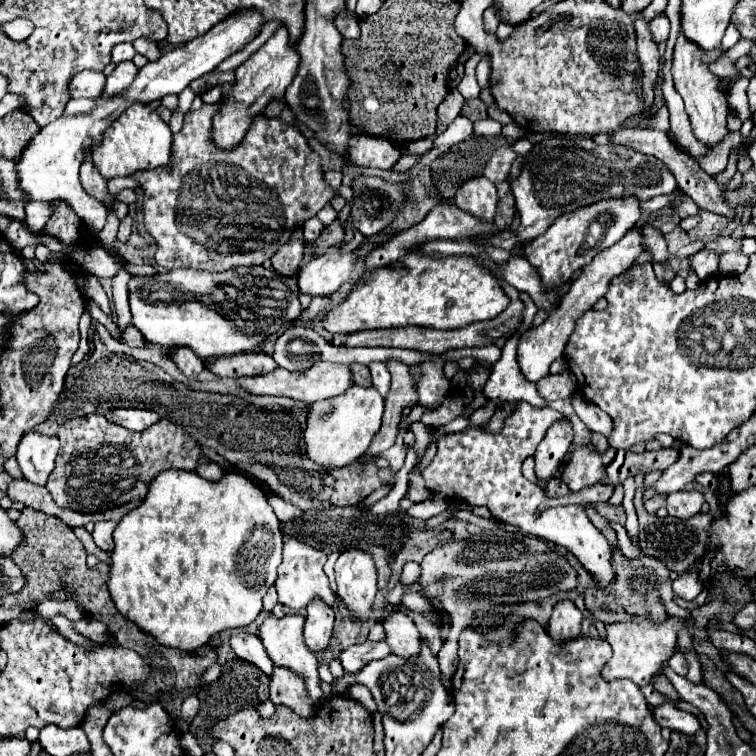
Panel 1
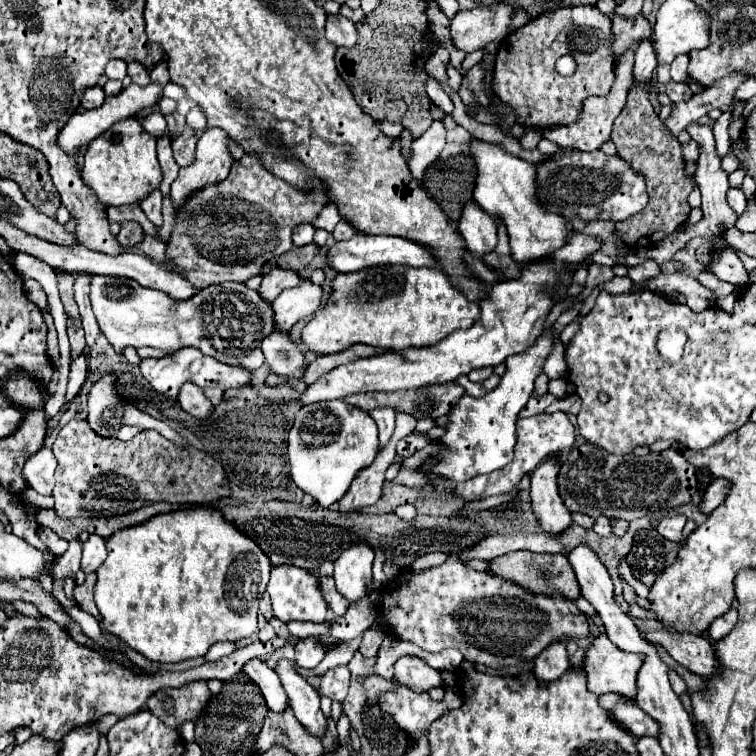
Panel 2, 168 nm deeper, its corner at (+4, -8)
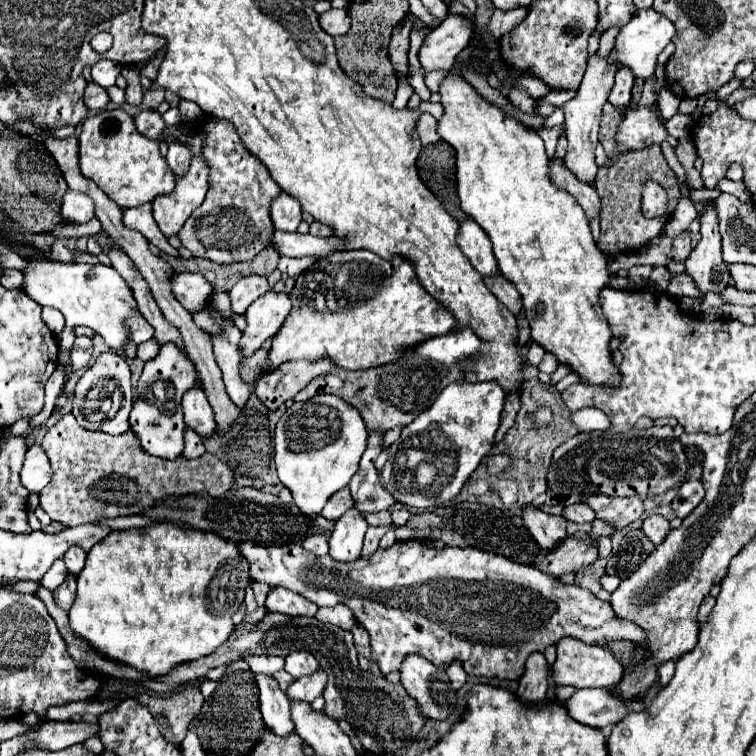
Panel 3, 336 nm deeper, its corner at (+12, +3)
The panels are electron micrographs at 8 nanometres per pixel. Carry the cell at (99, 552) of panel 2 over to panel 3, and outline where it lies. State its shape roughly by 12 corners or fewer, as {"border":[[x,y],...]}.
{"border":[[72,549],[64,555],[66,569],[78,575],[84,567],[86,553]]}

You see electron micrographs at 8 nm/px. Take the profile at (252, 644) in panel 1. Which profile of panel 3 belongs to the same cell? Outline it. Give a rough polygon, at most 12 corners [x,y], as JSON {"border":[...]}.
{"border":[[258,673],[260,711],[278,737],[290,735],[288,697],[268,675]]}

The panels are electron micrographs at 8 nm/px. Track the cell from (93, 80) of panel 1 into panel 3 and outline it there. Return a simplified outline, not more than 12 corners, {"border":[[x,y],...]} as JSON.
{"border":[[88,83],[84,101],[88,109],[102,111],[110,103],[104,87]]}

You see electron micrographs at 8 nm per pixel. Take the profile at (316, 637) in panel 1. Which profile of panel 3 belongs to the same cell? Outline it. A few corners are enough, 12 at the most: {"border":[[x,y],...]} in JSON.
{"border":[[290,653],[284,669],[300,679],[318,671],[312,653]]}

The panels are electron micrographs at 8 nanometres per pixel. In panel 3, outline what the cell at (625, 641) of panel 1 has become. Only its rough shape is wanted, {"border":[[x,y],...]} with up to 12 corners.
{"border":[[556,643],[556,685],[612,689],[622,665],[600,645]]}

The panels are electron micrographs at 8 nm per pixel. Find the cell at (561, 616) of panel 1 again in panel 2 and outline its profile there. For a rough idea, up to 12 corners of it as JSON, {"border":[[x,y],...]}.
{"border":[[564,640],[552,642],[534,662],[540,682],[552,682],[570,666]]}

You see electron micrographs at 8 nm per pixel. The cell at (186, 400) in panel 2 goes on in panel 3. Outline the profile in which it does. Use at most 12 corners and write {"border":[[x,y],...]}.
{"border":[[202,389],[184,393],[184,421],[200,437],[214,435],[214,411]]}

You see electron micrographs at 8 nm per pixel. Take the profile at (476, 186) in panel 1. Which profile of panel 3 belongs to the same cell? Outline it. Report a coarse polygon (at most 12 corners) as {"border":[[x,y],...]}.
{"border":[[470,217],[458,247],[482,277],[498,273],[488,235]]}

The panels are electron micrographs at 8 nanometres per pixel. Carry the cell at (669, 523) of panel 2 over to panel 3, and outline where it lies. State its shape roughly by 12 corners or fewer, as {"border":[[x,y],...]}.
{"border":[[652,515],[642,531],[654,545],[666,539],[670,525],[664,517]]}

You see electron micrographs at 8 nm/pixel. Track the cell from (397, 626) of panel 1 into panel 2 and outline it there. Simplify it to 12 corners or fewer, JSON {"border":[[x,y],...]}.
{"border":[[418,656],[394,664],[394,680],[416,690],[442,686],[438,670]]}

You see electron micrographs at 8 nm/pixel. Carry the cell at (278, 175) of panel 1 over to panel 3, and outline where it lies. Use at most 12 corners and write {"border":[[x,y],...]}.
{"border":[[206,117],[208,193],[178,233],[194,257],[254,259],[278,183]]}

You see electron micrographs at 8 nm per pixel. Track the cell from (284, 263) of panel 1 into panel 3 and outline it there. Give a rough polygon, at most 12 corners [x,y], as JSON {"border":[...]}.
{"border":[[244,277],[230,289],[232,311],[246,309],[268,291],[266,277]]}

